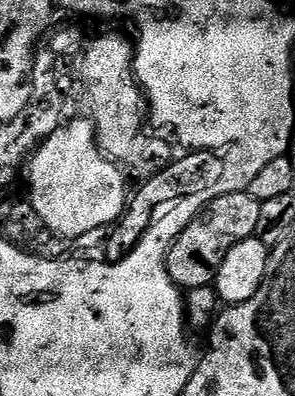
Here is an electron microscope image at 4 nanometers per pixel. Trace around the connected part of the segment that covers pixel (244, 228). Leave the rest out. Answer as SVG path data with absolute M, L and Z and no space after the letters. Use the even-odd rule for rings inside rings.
M250 191L221 194L221 198L213 198L213 202L206 204L173 242L167 255L169 278L173 278L181 290L212 287L225 254L229 254L237 242L254 237L262 205L263 201L253 198Z

